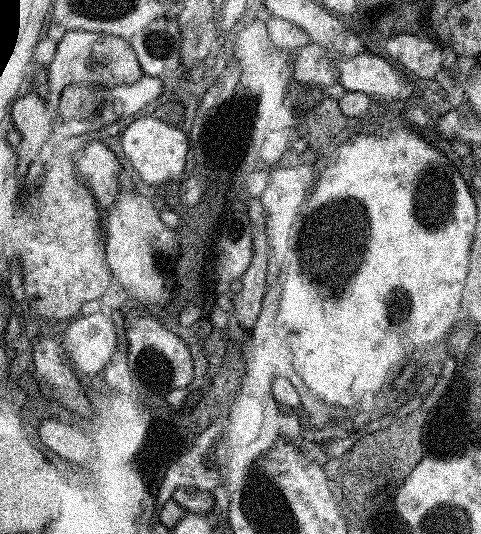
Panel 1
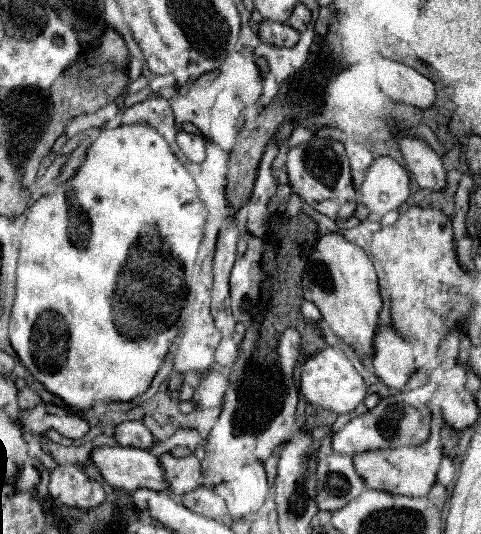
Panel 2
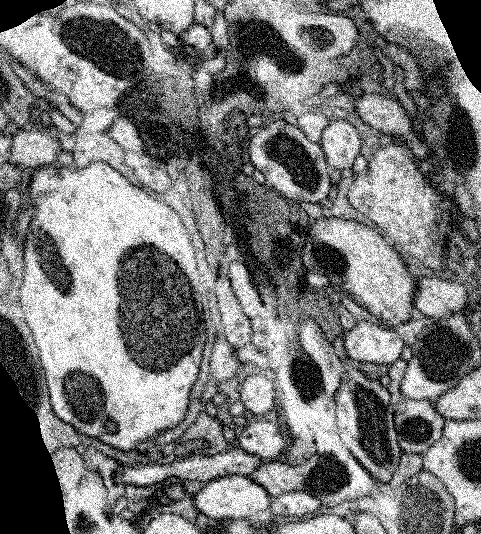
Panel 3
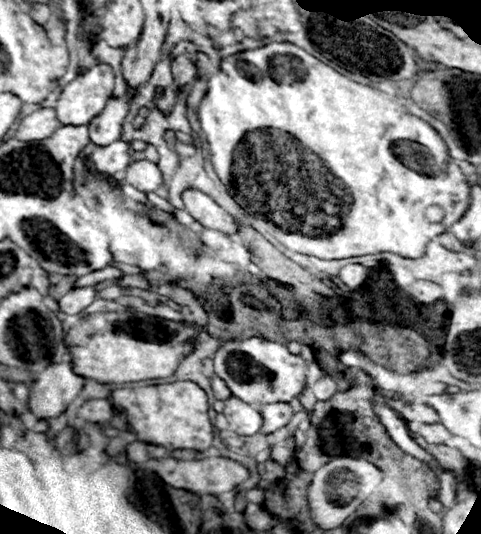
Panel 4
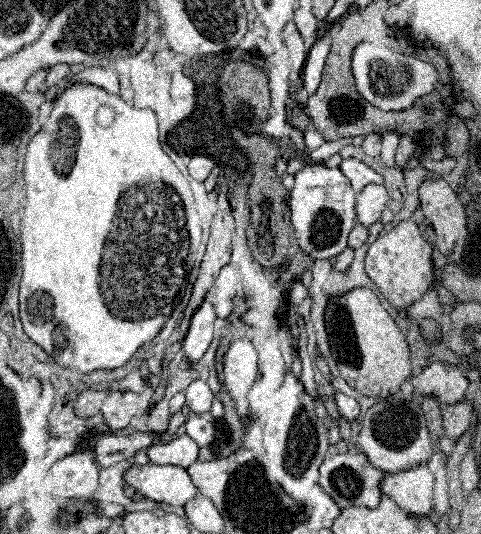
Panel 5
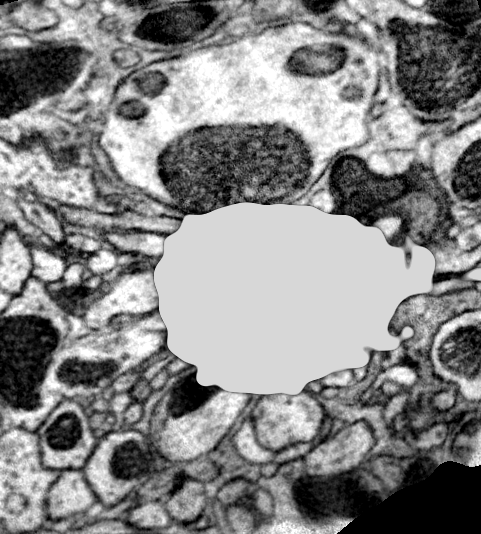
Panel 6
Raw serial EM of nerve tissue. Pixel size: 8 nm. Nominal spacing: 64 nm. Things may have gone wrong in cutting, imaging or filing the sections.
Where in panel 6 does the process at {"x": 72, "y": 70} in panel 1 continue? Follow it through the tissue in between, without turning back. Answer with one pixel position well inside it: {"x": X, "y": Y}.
{"x": 70, "y": 495}

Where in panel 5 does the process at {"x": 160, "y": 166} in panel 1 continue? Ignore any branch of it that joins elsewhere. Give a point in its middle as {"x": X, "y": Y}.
{"x": 350, "y": 408}

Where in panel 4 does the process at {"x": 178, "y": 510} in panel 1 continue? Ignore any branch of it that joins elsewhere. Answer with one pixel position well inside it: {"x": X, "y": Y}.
{"x": 434, "y": 434}

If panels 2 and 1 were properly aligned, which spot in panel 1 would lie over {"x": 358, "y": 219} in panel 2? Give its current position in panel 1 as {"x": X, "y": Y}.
{"x": 121, "y": 309}

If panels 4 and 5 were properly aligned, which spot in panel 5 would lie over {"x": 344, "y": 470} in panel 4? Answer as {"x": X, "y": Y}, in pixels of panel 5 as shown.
{"x": 377, "y": 84}

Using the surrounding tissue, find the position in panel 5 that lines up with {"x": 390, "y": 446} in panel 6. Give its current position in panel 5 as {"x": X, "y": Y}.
{"x": 454, "y": 173}

